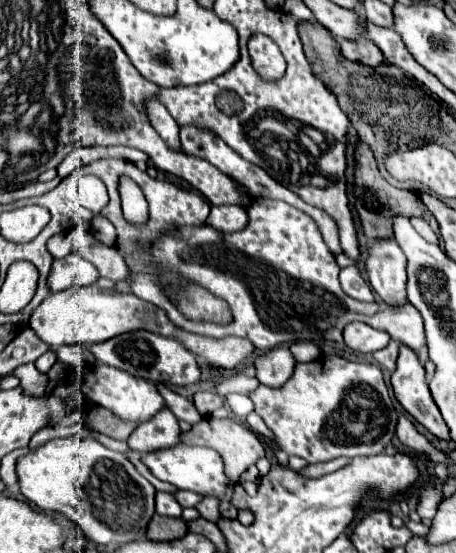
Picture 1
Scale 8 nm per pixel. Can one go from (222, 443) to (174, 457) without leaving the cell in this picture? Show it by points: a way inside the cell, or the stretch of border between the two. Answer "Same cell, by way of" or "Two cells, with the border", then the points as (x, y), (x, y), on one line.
Two cells, with the border (186, 443), (208, 447), (218, 452), (224, 461), (226, 474), (235, 483)

